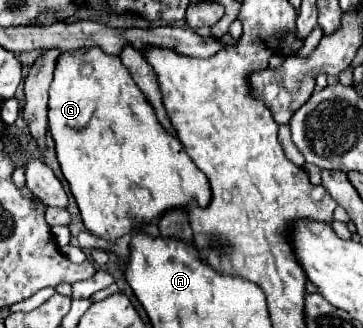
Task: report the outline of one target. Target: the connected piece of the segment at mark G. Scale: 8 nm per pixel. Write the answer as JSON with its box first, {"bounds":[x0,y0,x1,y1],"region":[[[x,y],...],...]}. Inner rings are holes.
{"bounds":[49,48,211,244],"region":[[[81,48],[63,52],[55,66],[55,80],[49,88],[49,128],[55,140],[57,160],[77,200],[85,228],[115,244],[135,226],[145,226],[161,218],[167,210],[185,208],[191,200],[205,208],[211,202],[207,176],[183,152],[181,142],[163,130],[143,92],[133,82],[119,56],[107,56],[101,48]]]}

